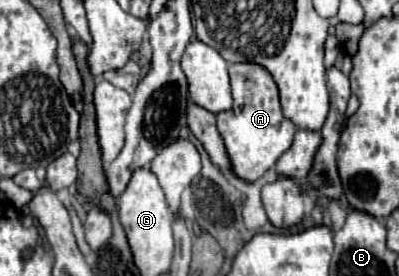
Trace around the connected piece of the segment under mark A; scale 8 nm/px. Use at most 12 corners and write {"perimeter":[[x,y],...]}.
{"perimeter":[[229,64],[217,114],[233,172],[255,182],[291,146],[267,68]]}

